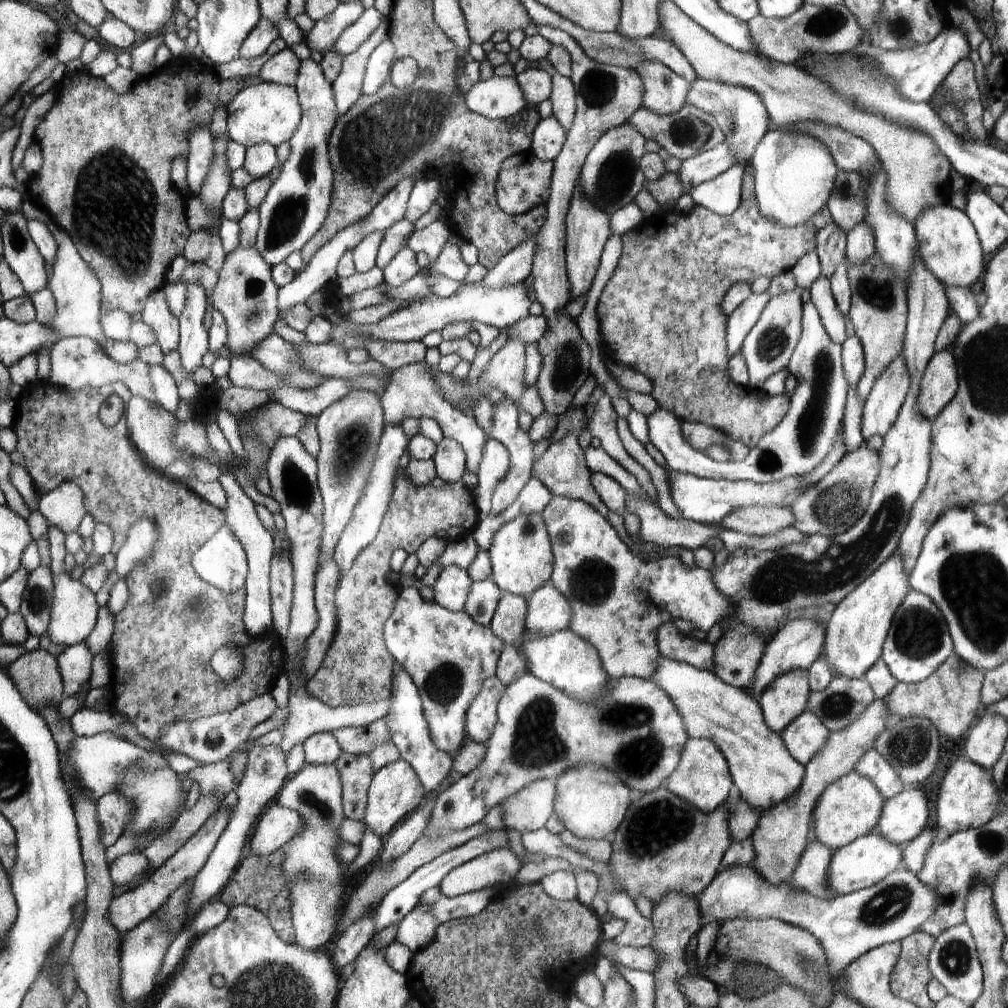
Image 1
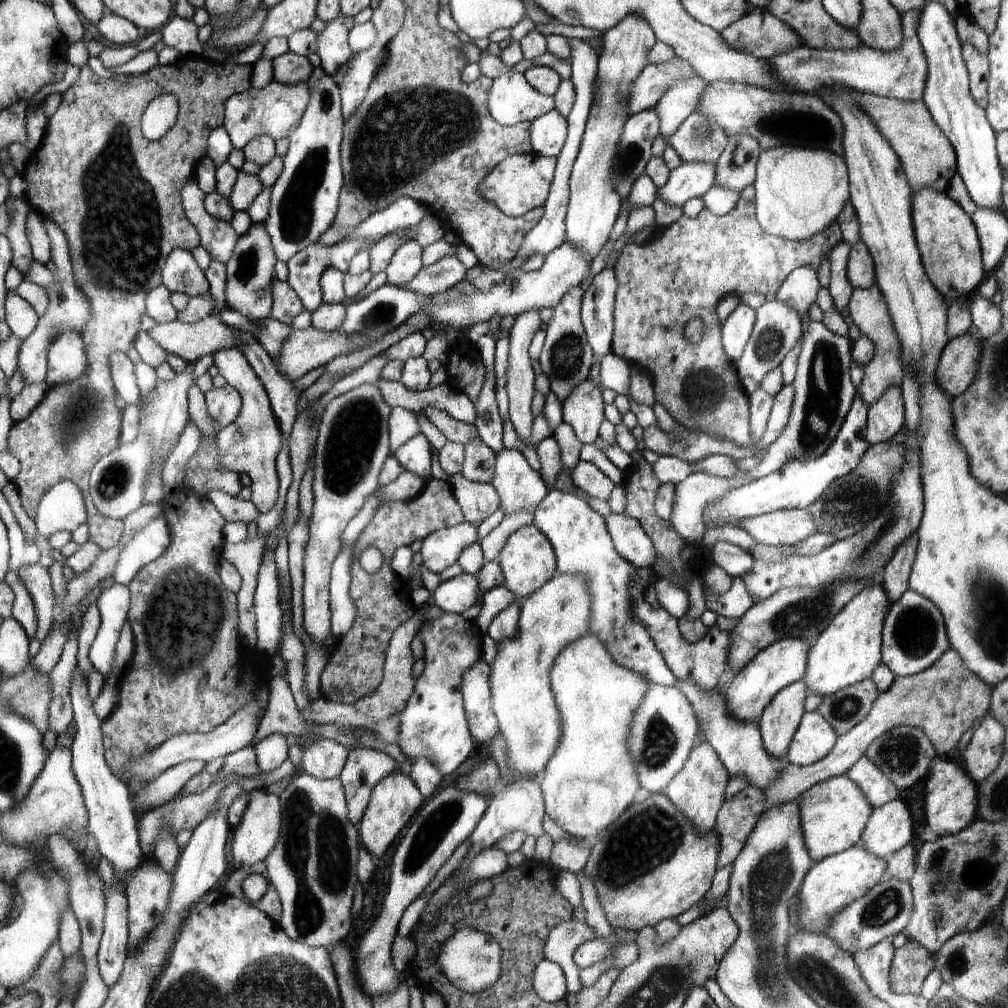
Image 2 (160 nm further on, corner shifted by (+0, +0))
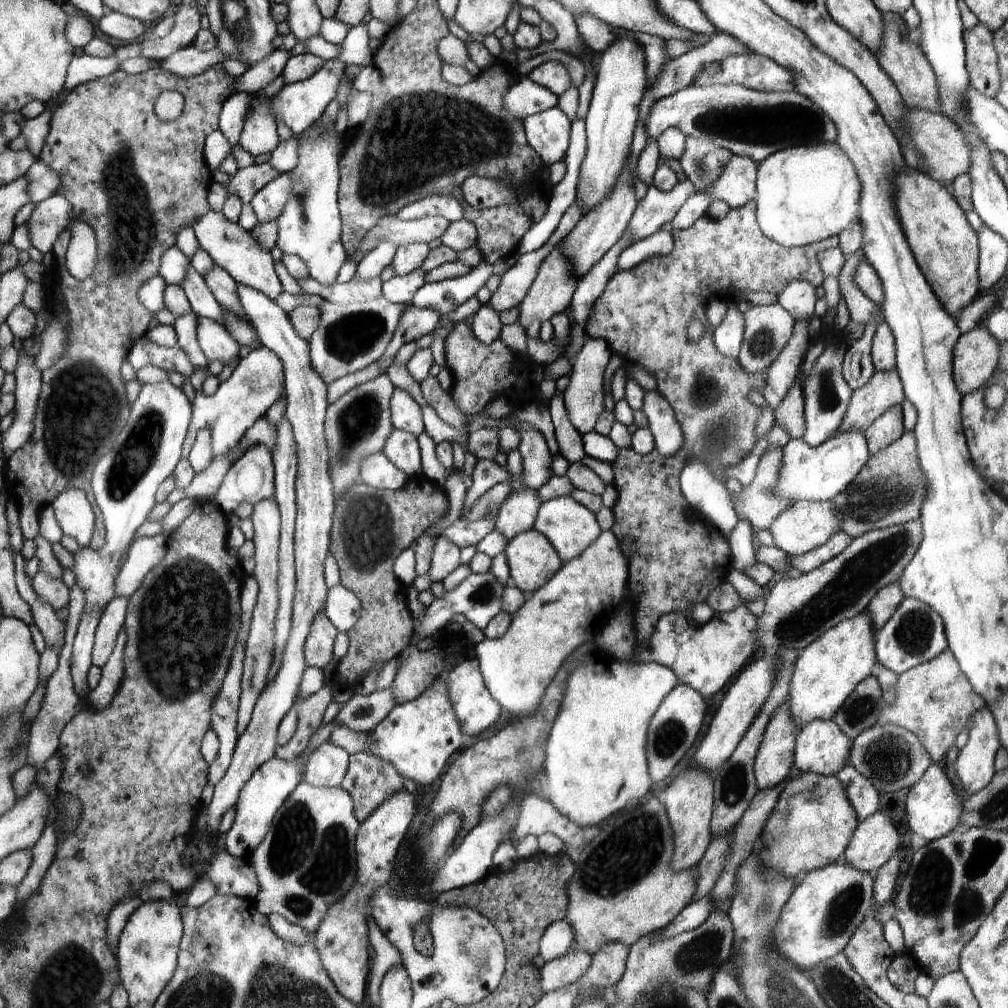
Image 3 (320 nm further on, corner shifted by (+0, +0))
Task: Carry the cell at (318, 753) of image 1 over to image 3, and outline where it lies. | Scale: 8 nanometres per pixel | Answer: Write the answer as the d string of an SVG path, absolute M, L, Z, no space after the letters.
M324 741L307 758L304 780L315 787L340 787L348 765L348 752L330 741Z

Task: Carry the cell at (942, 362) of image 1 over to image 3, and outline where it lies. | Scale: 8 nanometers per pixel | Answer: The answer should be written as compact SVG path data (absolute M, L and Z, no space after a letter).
M974 325L954 349L954 378L963 396L986 388L1000 365L1000 342L987 327Z

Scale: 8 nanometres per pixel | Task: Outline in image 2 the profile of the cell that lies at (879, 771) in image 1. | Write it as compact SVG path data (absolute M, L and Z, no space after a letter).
M862 755L846 774L861 788L874 809L900 798L895 784L866 755Z

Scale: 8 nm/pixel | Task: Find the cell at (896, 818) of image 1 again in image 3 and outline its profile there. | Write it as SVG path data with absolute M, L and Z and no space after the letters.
M878 811L858 824L842 858L851 867L876 879L881 866L896 852L898 840L900 836L892 820L884 812Z

